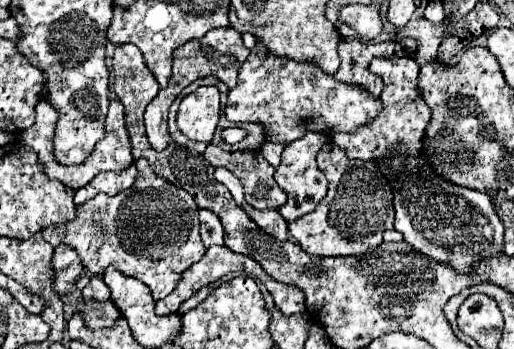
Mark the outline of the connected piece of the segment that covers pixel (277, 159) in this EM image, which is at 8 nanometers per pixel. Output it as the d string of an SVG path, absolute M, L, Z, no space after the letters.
M271 142L271 144L263 144L261 152L263 152L265 160L277 168L281 164L281 152L283 152L283 148L285 148L285 144L273 144Z

